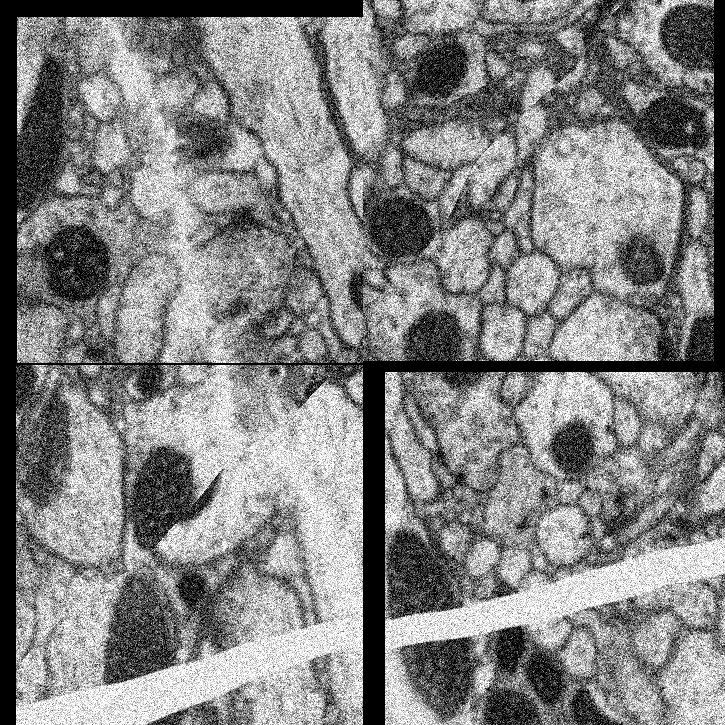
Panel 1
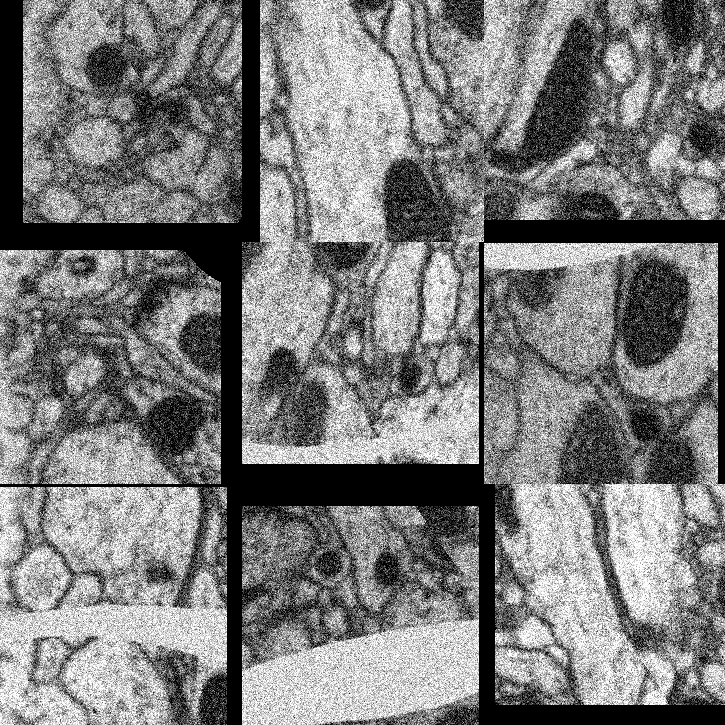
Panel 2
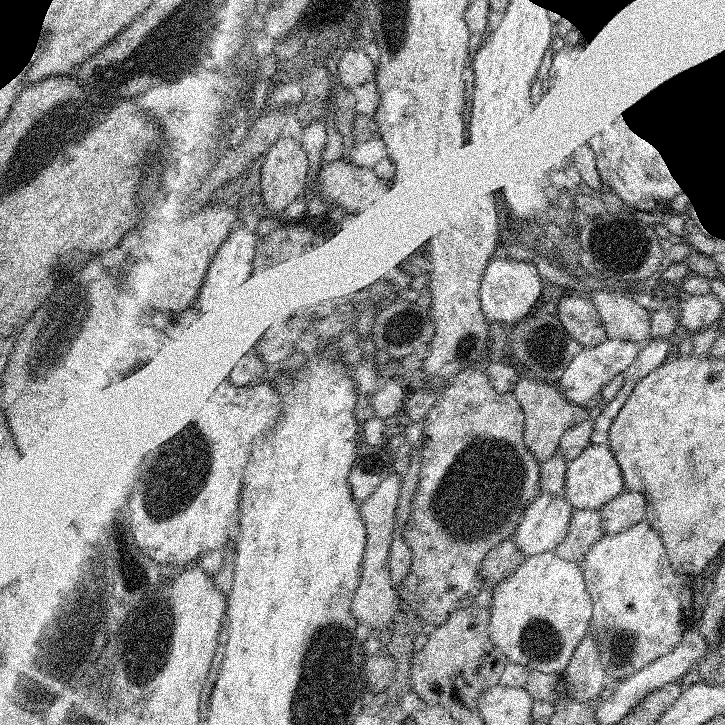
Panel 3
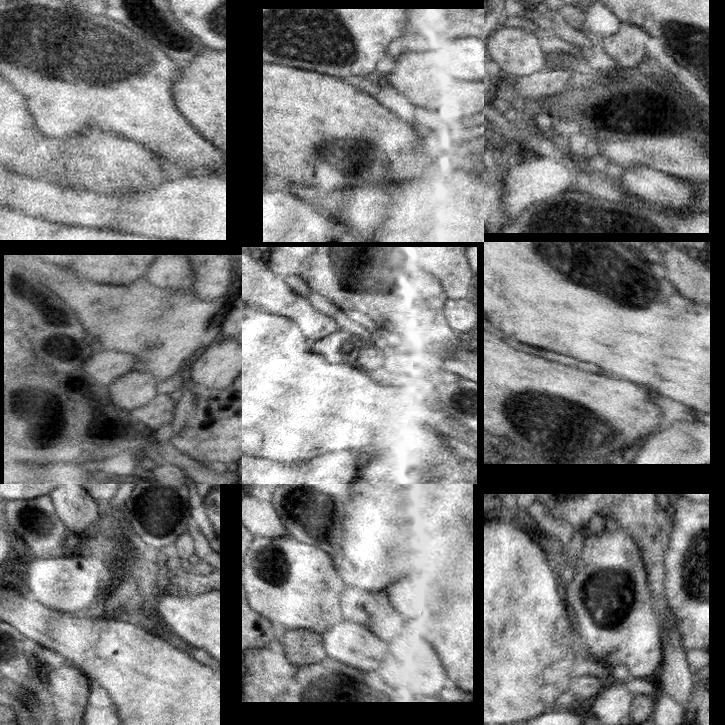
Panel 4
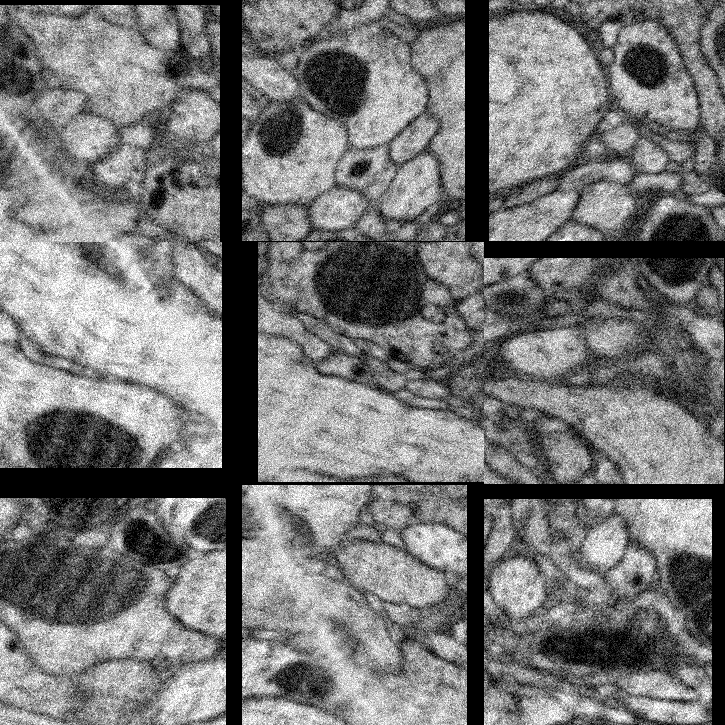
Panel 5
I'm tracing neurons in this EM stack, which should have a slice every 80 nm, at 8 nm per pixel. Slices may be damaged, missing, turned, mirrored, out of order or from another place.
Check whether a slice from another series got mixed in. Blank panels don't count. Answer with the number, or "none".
none

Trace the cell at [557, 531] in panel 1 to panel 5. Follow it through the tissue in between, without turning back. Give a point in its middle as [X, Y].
[195, 116]

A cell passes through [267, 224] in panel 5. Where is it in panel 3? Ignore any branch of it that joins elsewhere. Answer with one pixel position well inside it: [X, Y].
[504, 559]

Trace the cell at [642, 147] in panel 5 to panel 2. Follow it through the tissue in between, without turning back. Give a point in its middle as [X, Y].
[86, 373]

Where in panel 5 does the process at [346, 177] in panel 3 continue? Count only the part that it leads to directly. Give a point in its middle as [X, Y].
[567, 461]

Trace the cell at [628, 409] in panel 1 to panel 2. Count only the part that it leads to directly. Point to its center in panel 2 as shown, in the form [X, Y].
[139, 28]

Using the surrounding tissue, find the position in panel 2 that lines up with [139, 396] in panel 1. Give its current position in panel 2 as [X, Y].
[396, 398]

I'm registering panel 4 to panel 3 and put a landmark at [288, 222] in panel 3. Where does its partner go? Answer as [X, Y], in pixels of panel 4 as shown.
[490, 17]

